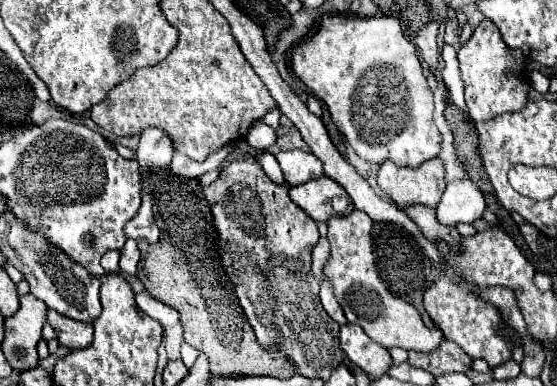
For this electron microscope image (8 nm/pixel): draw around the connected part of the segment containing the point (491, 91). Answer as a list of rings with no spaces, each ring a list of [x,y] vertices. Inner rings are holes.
[[[484,20],[472,34],[472,38],[460,48],[458,52],[460,60],[460,72],[462,80],[466,84],[466,104],[470,108],[470,116],[474,122],[486,122],[488,118],[496,118],[504,112],[518,112],[526,104],[528,94],[528,82],[524,72],[516,72],[516,78],[506,78],[504,70],[508,66],[514,68],[512,58],[508,56],[508,46],[502,42],[502,36],[498,34],[498,28]]]

